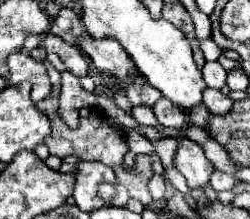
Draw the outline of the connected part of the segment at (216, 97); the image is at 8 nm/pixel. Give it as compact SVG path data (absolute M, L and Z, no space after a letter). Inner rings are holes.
M206 89L206 95L204 95L204 105L208 107L208 111L212 115L228 115L230 109L232 109L232 99L216 89Z

